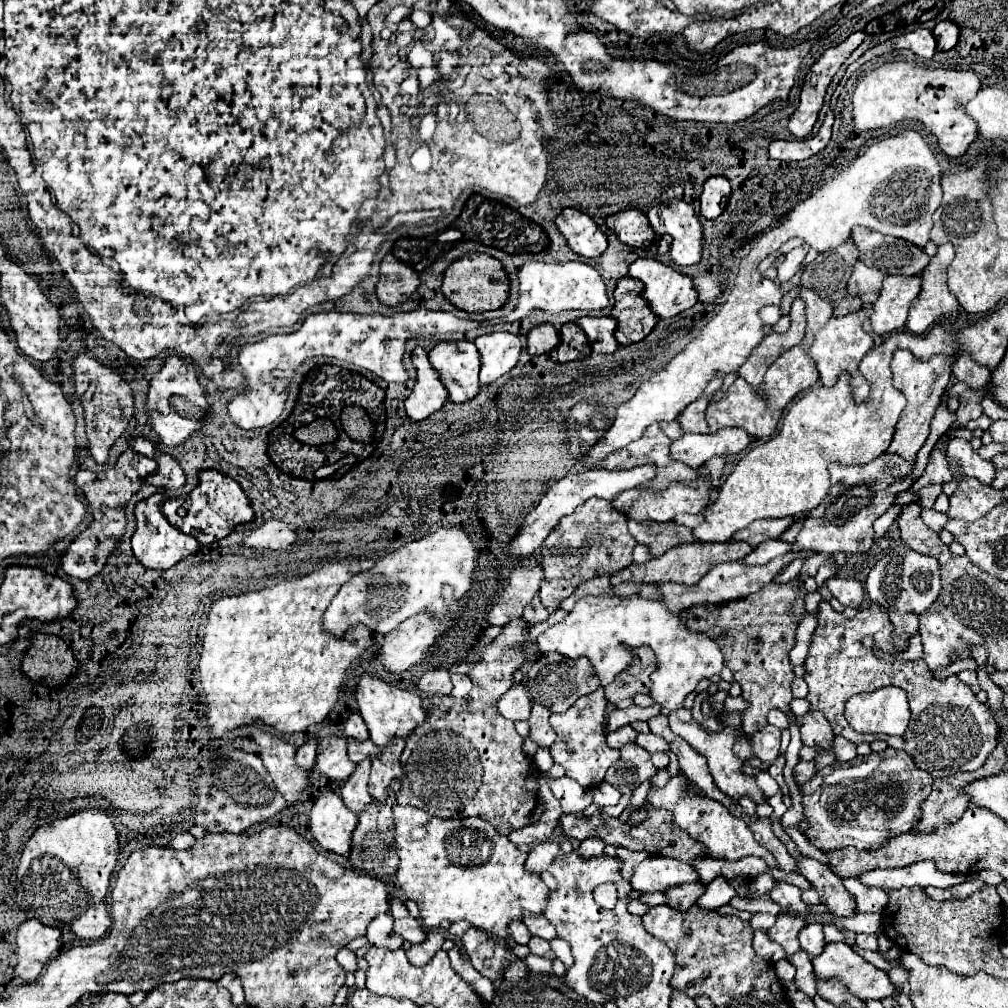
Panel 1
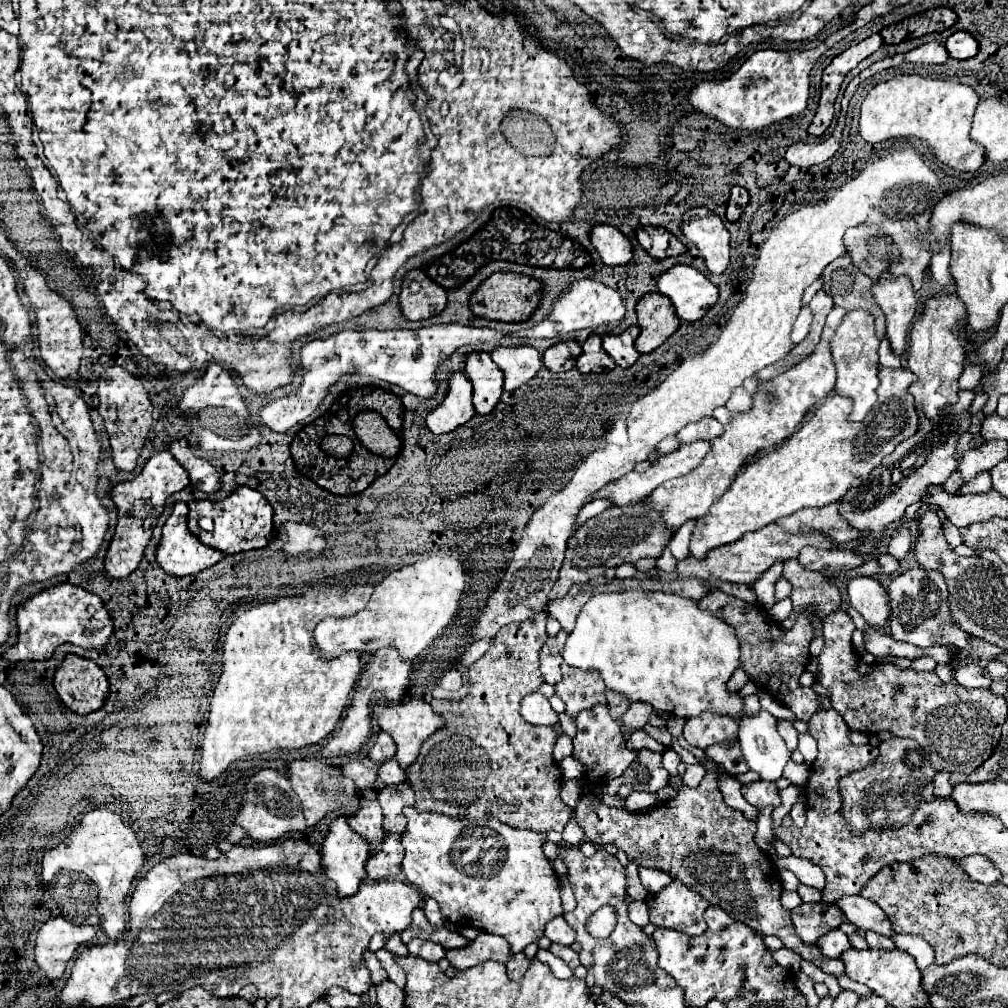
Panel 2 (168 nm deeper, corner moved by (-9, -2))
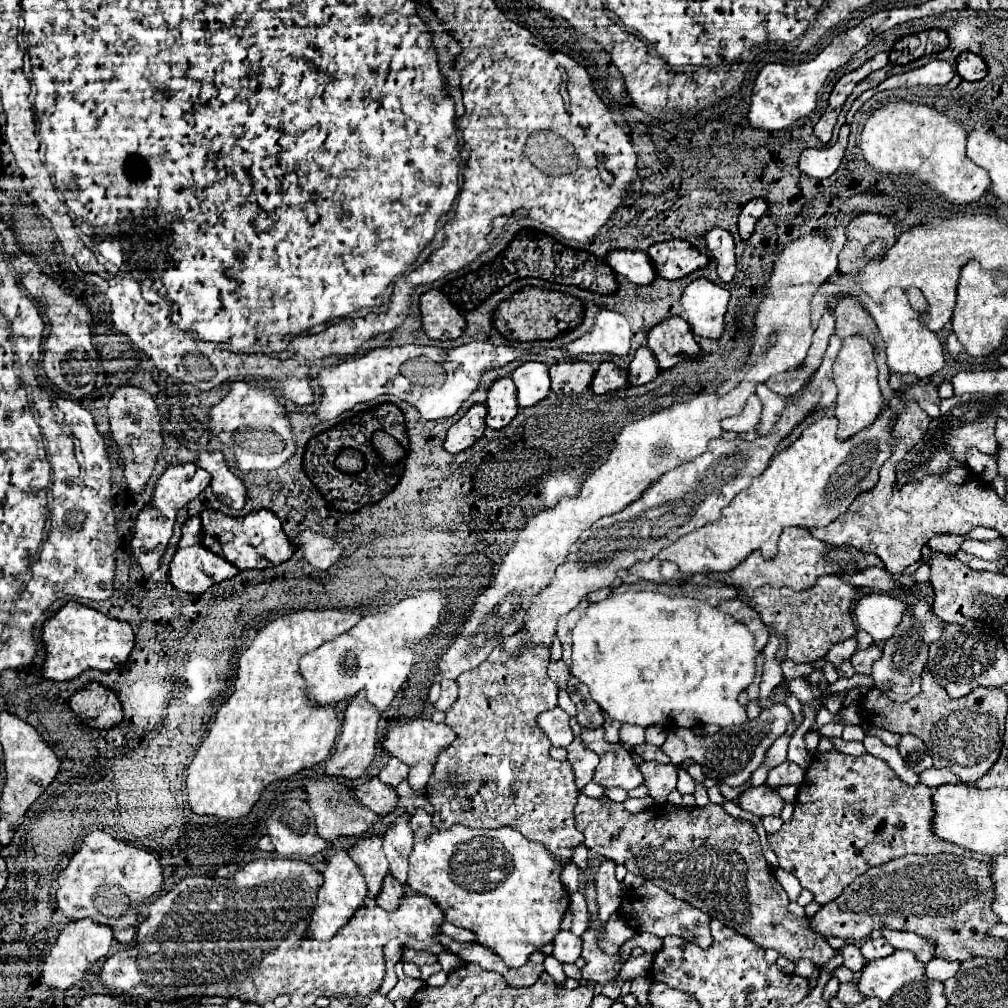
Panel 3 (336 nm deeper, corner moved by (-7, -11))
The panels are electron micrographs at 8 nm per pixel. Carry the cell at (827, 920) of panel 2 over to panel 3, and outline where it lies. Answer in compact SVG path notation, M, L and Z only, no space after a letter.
M932 854L932 856L904 856L896 858L884 866L872 868L864 872L846 888L838 900L822 906L814 916L810 916L810 928L820 934L822 938L844 938L844 940L862 940L872 930L882 926L894 930L914 932L920 938L934 944L934 956L950 960L950 962L964 962L974 956L984 958L1004 958L1006 956L1006 942L1000 938L992 938L988 932L994 924L998 924L998 916L992 912L992 880L988 876L990 862L978 862L972 858L960 858L954 854Z

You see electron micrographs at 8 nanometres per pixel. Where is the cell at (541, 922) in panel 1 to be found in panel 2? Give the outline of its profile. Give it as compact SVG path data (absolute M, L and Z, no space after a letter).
M556 917L546 925L544 935L552 941L552 943L560 943L560 945L572 945L576 941L576 931L572 931L572 927L566 923L564 917Z

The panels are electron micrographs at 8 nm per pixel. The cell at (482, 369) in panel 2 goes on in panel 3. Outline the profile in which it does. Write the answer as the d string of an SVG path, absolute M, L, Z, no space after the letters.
M498 378L488 388L486 398L486 426L504 428L518 412L518 402L514 400L514 382L510 378Z

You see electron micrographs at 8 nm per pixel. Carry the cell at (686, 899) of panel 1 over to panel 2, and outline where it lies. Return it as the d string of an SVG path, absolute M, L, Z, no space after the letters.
M672 881L664 891L652 895L652 901L650 923L656 927L672 927L686 935L702 935L708 929L704 911L710 903L680 881Z

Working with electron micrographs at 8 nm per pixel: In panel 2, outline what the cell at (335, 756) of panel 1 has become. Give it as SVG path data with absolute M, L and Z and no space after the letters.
M366 757L366 759L356 759L346 763L342 767L342 773L350 777L358 789L370 789L378 779L378 769L380 769L380 763Z

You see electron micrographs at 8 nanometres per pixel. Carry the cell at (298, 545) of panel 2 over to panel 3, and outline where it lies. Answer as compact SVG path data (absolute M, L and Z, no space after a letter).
M312 530L298 532L292 538L292 544L294 552L302 552L302 556L292 556L292 560L314 564L314 568L330 568L342 558L342 546L338 542Z

